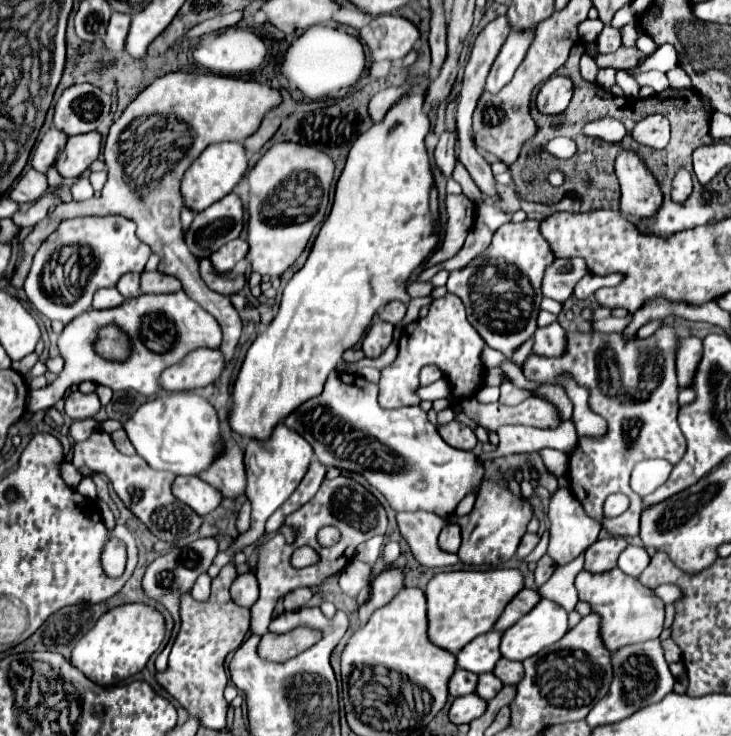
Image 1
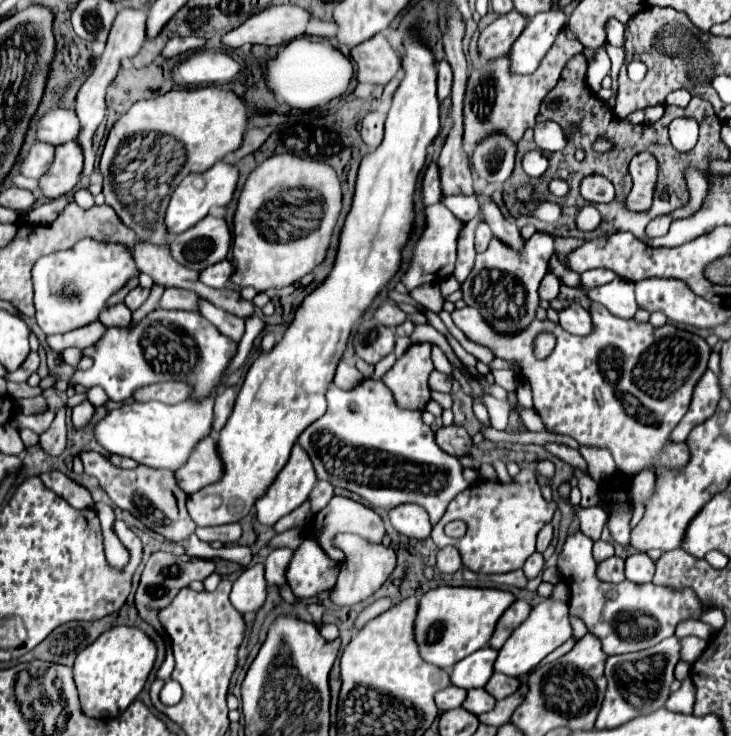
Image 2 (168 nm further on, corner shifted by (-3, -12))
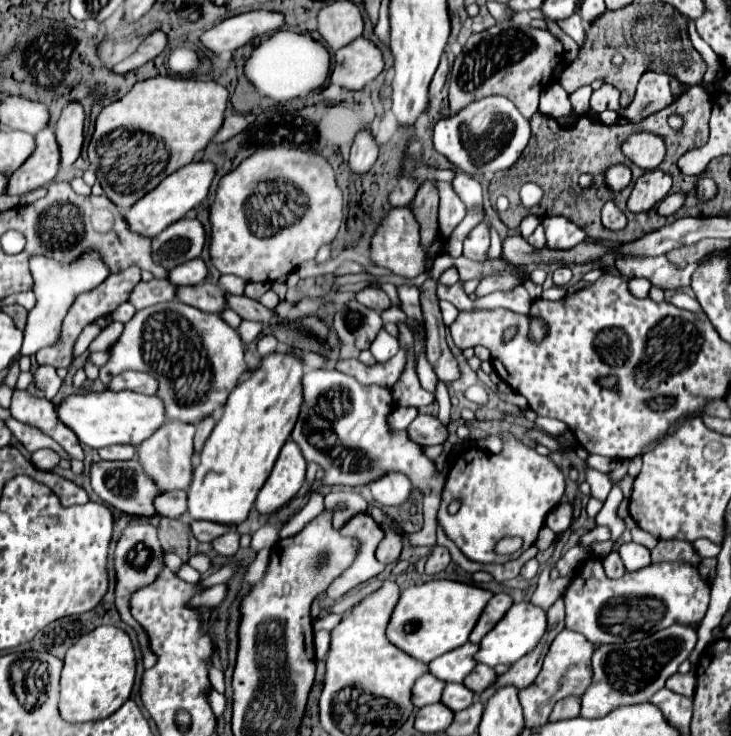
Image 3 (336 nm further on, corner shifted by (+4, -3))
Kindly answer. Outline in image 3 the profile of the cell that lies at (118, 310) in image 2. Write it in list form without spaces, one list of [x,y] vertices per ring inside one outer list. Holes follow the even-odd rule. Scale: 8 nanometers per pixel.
[[[121,303],[121,305],[111,313],[111,317],[113,317],[113,321],[127,323],[127,321],[133,317],[133,313],[135,313],[135,307],[133,307],[131,303]]]

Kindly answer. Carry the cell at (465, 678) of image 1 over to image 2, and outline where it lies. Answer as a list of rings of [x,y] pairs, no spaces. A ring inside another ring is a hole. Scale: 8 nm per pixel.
[[[448,686],[440,692],[436,692],[434,696],[434,702],[438,706],[438,710],[452,710],[452,708],[460,708],[462,702],[466,698],[466,690],[464,688],[458,688],[458,686]]]

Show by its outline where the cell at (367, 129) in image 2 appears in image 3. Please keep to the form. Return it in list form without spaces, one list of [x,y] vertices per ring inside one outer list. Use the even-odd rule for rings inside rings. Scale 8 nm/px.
[[[361,129],[351,147],[351,159],[349,159],[351,171],[367,173],[373,167],[377,155],[379,155],[379,145],[375,137],[371,135],[369,129]]]

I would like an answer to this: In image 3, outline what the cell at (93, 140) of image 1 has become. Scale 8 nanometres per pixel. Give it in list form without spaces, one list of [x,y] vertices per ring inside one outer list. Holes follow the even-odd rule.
[[[51,129],[39,131],[35,141],[37,141],[35,153],[9,179],[9,193],[13,195],[25,195],[39,187],[45,187],[59,173],[61,153],[55,133]]]

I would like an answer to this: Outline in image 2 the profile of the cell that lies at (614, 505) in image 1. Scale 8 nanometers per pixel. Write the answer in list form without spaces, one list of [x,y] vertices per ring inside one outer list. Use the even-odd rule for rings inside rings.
[[[582,532],[570,534],[566,538],[564,550],[558,556],[558,568],[562,578],[570,584],[570,616],[578,616],[590,634],[600,638],[602,648],[608,656],[638,652],[656,646],[664,638],[670,638],[676,626],[684,620],[698,620],[704,612],[696,592],[684,588],[676,592],[674,588],[664,588],[656,584],[612,584],[598,580],[596,560],[592,556],[592,540]]]

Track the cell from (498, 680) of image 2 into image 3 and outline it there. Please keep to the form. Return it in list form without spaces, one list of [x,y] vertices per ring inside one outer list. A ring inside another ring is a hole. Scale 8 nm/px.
[[[479,663],[479,665],[473,669],[473,673],[469,673],[469,679],[465,679],[463,685],[469,687],[471,691],[475,691],[475,693],[481,693],[481,691],[485,691],[495,679],[497,679],[495,669],[485,667],[483,663]]]

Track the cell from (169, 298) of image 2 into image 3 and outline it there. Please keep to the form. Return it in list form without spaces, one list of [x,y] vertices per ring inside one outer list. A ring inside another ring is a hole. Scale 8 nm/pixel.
[[[197,283],[197,285],[181,285],[175,287],[175,295],[181,303],[197,307],[207,313],[221,313],[225,309],[225,293],[219,285],[213,283]]]

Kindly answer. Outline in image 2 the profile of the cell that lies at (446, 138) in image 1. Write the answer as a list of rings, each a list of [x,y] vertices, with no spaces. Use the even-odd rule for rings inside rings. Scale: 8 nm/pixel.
[[[432,162],[424,172],[422,202],[426,206],[430,206],[430,204],[436,204],[440,200],[442,200],[442,188],[440,188],[440,180],[438,180],[438,168],[436,168],[436,162]]]

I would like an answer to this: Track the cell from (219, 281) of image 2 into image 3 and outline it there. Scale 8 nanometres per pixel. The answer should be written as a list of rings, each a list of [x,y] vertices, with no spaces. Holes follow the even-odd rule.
[[[191,259],[189,263],[183,263],[181,267],[175,267],[169,273],[169,281],[173,285],[203,283],[205,277],[207,277],[207,265],[203,259]]]

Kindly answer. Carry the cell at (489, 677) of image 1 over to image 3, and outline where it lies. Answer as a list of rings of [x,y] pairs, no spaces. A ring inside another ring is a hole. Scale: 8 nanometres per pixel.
[[[447,683],[441,701],[453,709],[453,711],[461,711],[465,707],[469,707],[475,699],[475,693],[471,689],[467,689],[463,683]]]

